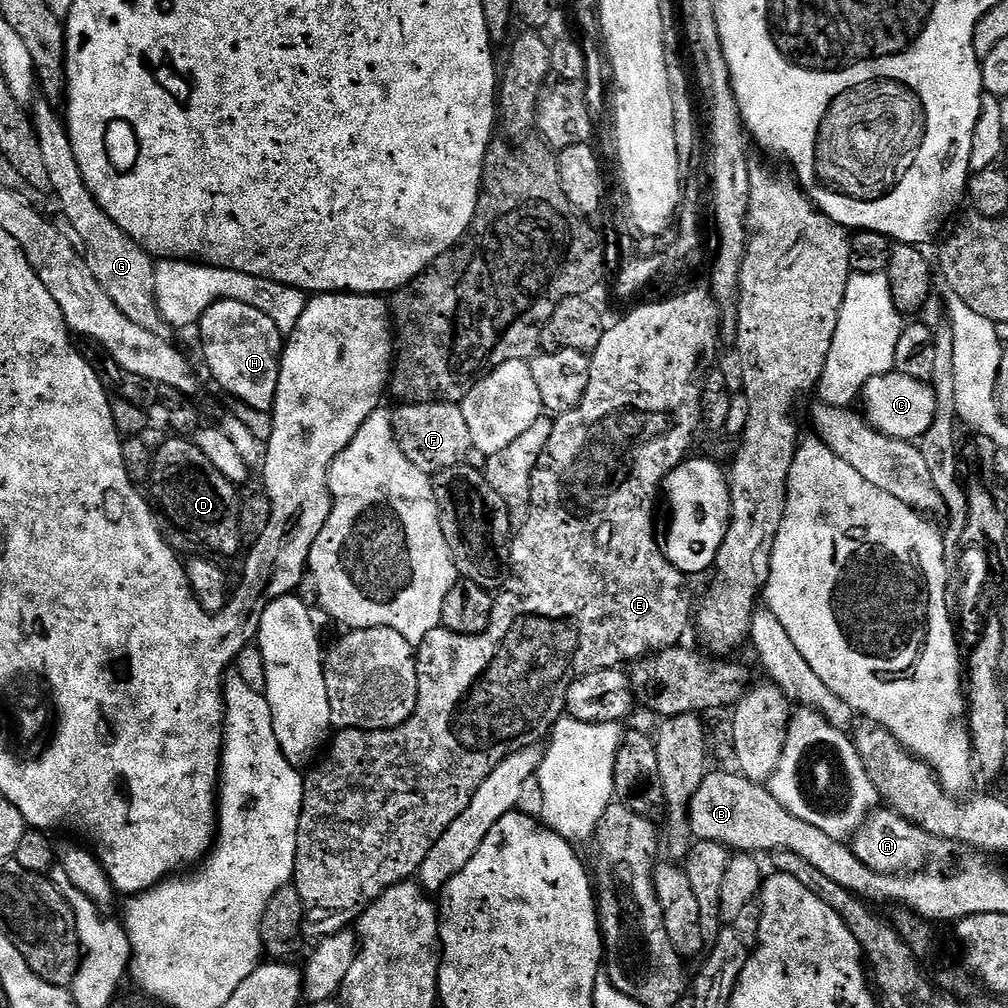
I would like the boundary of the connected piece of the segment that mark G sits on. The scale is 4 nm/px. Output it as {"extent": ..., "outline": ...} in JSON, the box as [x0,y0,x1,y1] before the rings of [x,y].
{"extent":[34,98,173,340],"outline":[[[40,98],[35,101],[34,123],[38,138],[38,143],[42,148],[43,161],[50,174],[52,185],[51,195],[60,203],[59,211],[74,226],[74,231],[78,233],[78,238],[82,238],[82,255],[90,266],[90,274],[98,278],[98,286],[110,294],[110,300],[130,322],[136,326],[142,326],[142,330],[150,330],[150,334],[158,334],[164,340],[172,340],[173,329],[168,327],[168,323],[162,318],[158,310],[158,302],[154,294],[154,270],[156,260],[149,256],[138,242],[134,242],[124,231],[119,228],[98,206],[94,194],[86,186],[86,178],[82,178],[82,170],[78,170],[78,148],[68,137],[69,125],[60,121],[57,109],[49,100]]]}

